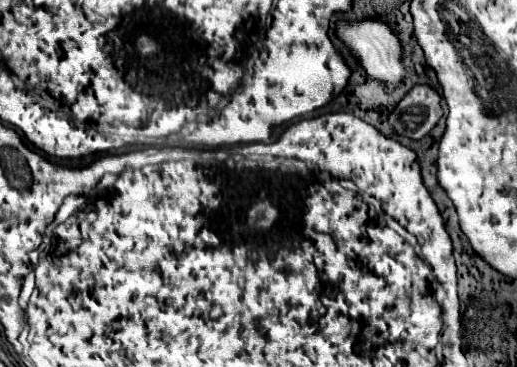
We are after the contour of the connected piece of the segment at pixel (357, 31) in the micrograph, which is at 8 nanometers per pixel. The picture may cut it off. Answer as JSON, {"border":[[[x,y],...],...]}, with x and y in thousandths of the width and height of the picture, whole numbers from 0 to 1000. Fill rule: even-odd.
{"border":[[[710,52],[710,57],[660,57],[652,63],[652,95],[671,128],[683,139],[683,150],[694,161],[694,172],[706,183],[710,210],[737,215],[749,232],[772,226],[779,210],[779,177],[776,177],[776,123],[764,90],[733,52]]]}

